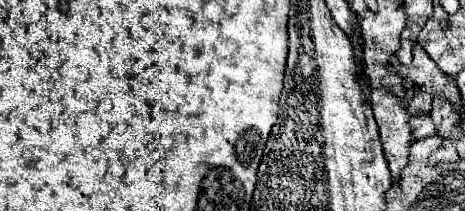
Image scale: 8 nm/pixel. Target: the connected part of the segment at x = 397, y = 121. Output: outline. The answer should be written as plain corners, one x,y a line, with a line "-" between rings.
372,89
370,91
370,105
374,111
374,119
380,131
382,151
388,161
392,181
398,181
400,169
408,163
412,127
410,115
406,111
404,101
396,99
386,89

